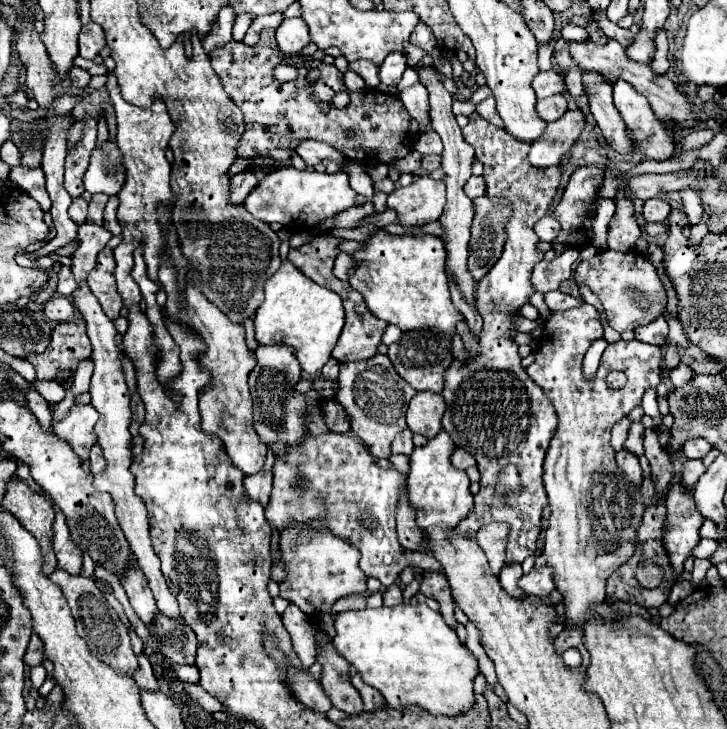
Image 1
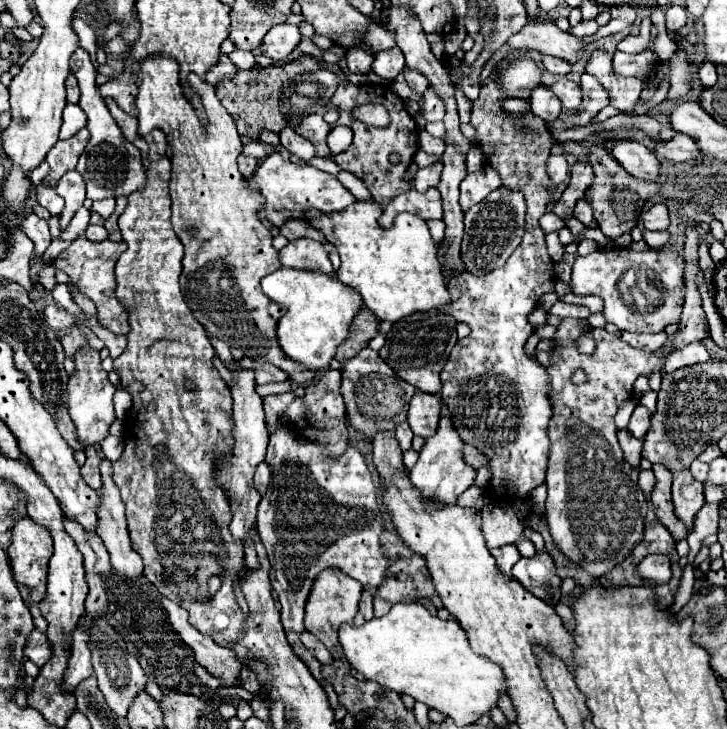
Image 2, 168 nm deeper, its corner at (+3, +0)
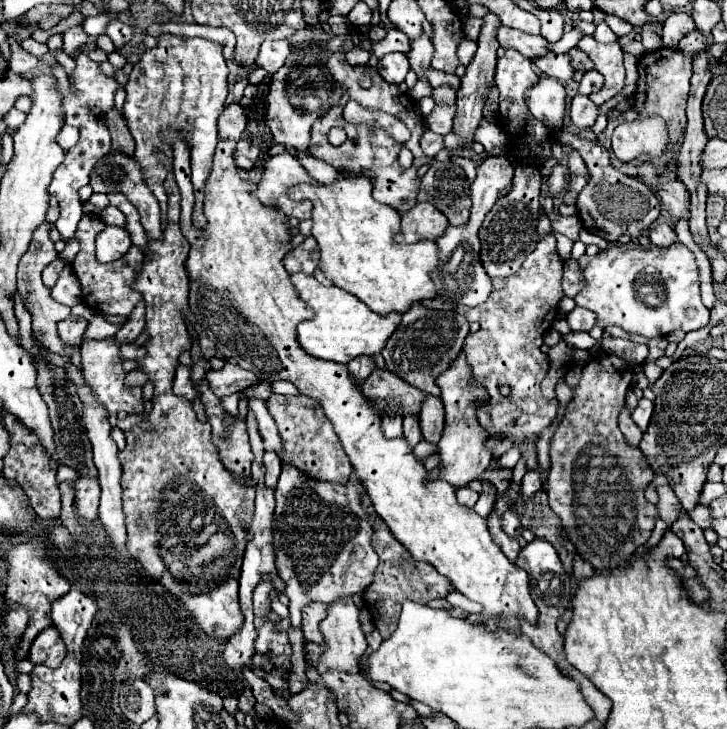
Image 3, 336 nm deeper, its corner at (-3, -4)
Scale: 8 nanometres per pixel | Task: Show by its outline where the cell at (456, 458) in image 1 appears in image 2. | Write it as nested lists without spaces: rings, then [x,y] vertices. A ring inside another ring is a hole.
[[[465,446],[465,448],[463,448],[463,458],[465,458],[465,462],[467,462],[469,466],[473,466],[473,468],[485,466],[485,456],[481,456],[481,452],[477,452],[473,446]]]

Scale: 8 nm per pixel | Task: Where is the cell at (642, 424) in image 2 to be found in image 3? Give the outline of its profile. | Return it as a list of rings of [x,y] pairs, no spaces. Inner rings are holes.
[[[641,398],[639,404],[637,404],[637,408],[633,410],[631,416],[633,416],[633,422],[635,422],[641,430],[645,430],[645,428],[649,426],[651,414],[653,414],[653,402],[647,400],[647,398]]]

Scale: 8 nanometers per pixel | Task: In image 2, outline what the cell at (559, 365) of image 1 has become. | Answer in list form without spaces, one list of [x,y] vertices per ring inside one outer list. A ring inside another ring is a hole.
[[[565,318],[561,324],[557,324],[557,334],[553,338],[553,346],[549,350],[549,366],[545,368],[549,374],[549,400],[553,406],[553,418],[549,426],[549,438],[551,438],[551,452],[549,452],[549,468],[547,468],[547,524],[551,538],[555,546],[577,566],[587,570],[593,578],[599,578],[613,570],[619,562],[623,562],[631,550],[637,546],[637,542],[643,536],[645,526],[645,514],[647,514],[647,498],[643,490],[637,486],[637,474],[639,468],[629,468],[623,460],[623,452],[617,444],[617,428],[613,424],[613,416],[617,408],[627,402],[633,394],[633,382],[639,376],[651,376],[655,372],[663,370],[663,360],[655,352],[639,350],[617,336],[611,336],[609,332],[595,328],[593,338],[597,340],[597,350],[593,356],[581,354],[577,350],[577,338],[587,332],[591,326],[587,320],[581,318]],[[583,368],[589,376],[589,380],[581,386],[575,386],[571,382],[571,374]]]

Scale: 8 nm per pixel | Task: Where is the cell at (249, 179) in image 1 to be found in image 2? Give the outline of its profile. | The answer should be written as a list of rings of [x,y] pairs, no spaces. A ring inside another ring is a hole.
[[[243,154],[239,156],[239,170],[241,170],[241,174],[243,174],[245,180],[249,180],[249,178],[253,176],[255,166],[257,166],[257,160],[255,160],[255,158],[251,158],[251,156],[243,156]]]

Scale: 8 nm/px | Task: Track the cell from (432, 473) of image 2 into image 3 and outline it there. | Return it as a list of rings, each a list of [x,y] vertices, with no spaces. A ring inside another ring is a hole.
[[[461,352],[455,362],[437,378],[437,384],[441,388],[441,400],[445,404],[445,414],[447,414],[447,428],[443,432],[443,438],[439,440],[439,456],[443,460],[443,468],[431,470],[433,478],[443,478],[455,488],[467,486],[471,480],[477,480],[479,474],[489,466],[493,454],[485,446],[487,440],[487,430],[481,428],[477,422],[477,402],[487,404],[489,396],[487,390],[481,384],[475,384],[471,380],[471,368],[465,360],[465,354]]]

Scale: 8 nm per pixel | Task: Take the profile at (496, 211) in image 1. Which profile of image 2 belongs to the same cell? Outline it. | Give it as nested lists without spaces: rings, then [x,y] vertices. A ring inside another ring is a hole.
[[[497,188],[483,202],[471,206],[465,212],[465,236],[461,244],[461,258],[465,262],[467,272],[483,276],[505,264],[505,260],[521,242],[525,228],[525,210],[527,208],[521,192]]]

